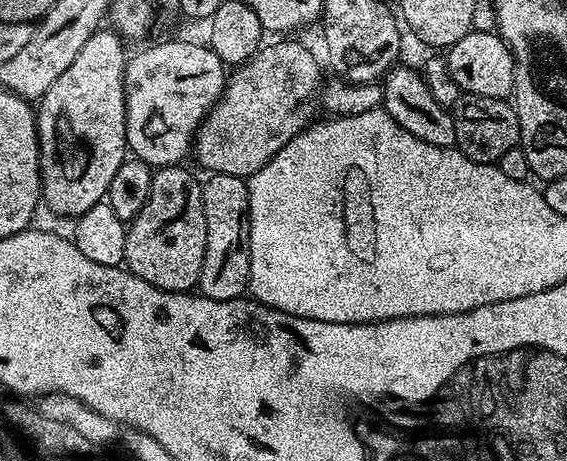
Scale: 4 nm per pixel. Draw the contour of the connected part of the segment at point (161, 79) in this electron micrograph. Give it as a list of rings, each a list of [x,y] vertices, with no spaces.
[[[156,42],[153,46],[148,46],[145,50],[140,50],[136,55],[127,59],[124,68],[124,103],[126,104],[126,140],[128,141],[128,150],[131,157],[140,158],[147,166],[159,168],[162,166],[178,166],[185,160],[184,157],[189,157],[190,151],[194,146],[196,130],[203,124],[204,117],[216,105],[216,101],[222,96],[224,84],[226,81],[226,67],[224,61],[213,52],[211,46],[196,42]]]

